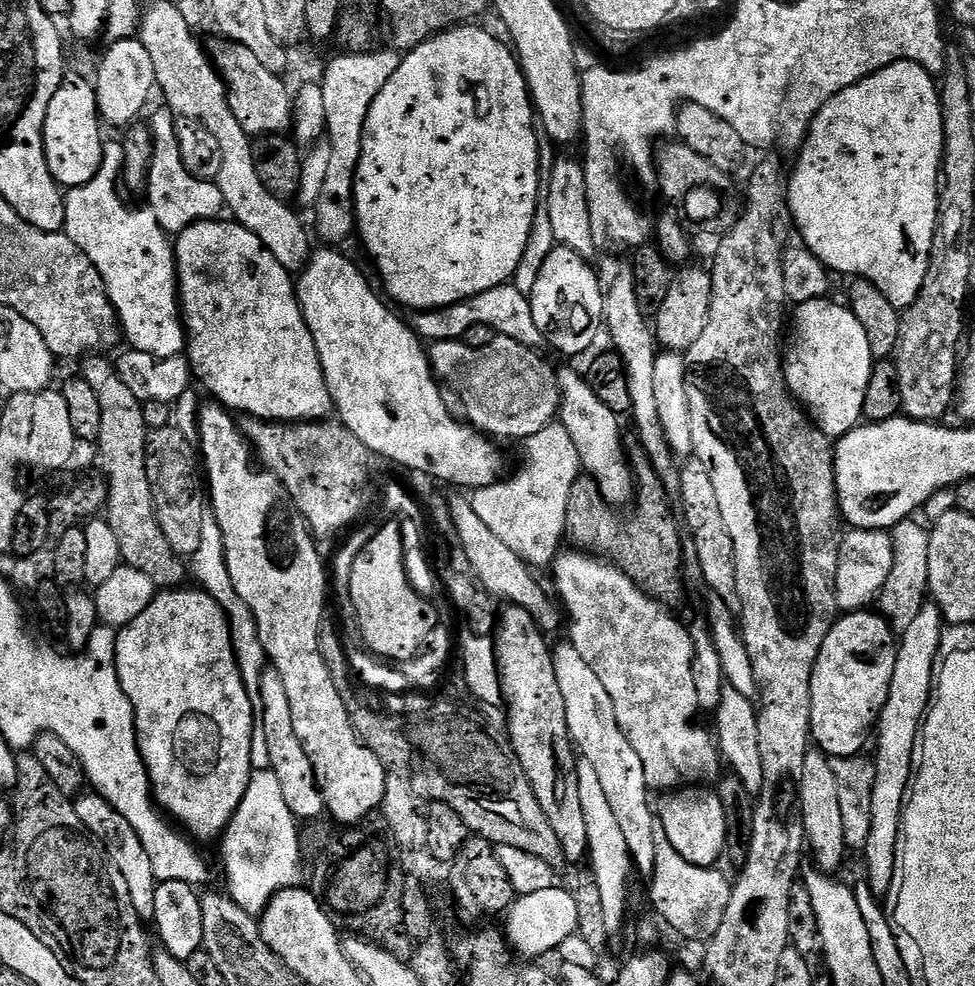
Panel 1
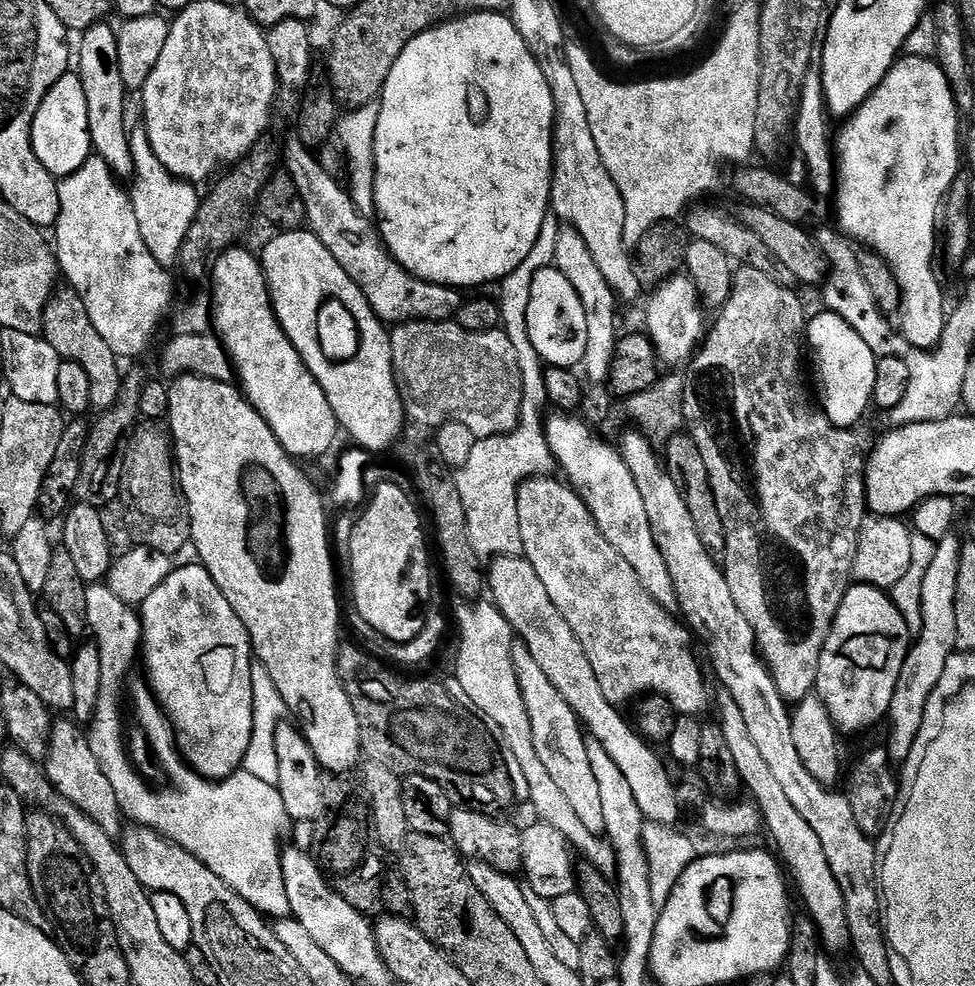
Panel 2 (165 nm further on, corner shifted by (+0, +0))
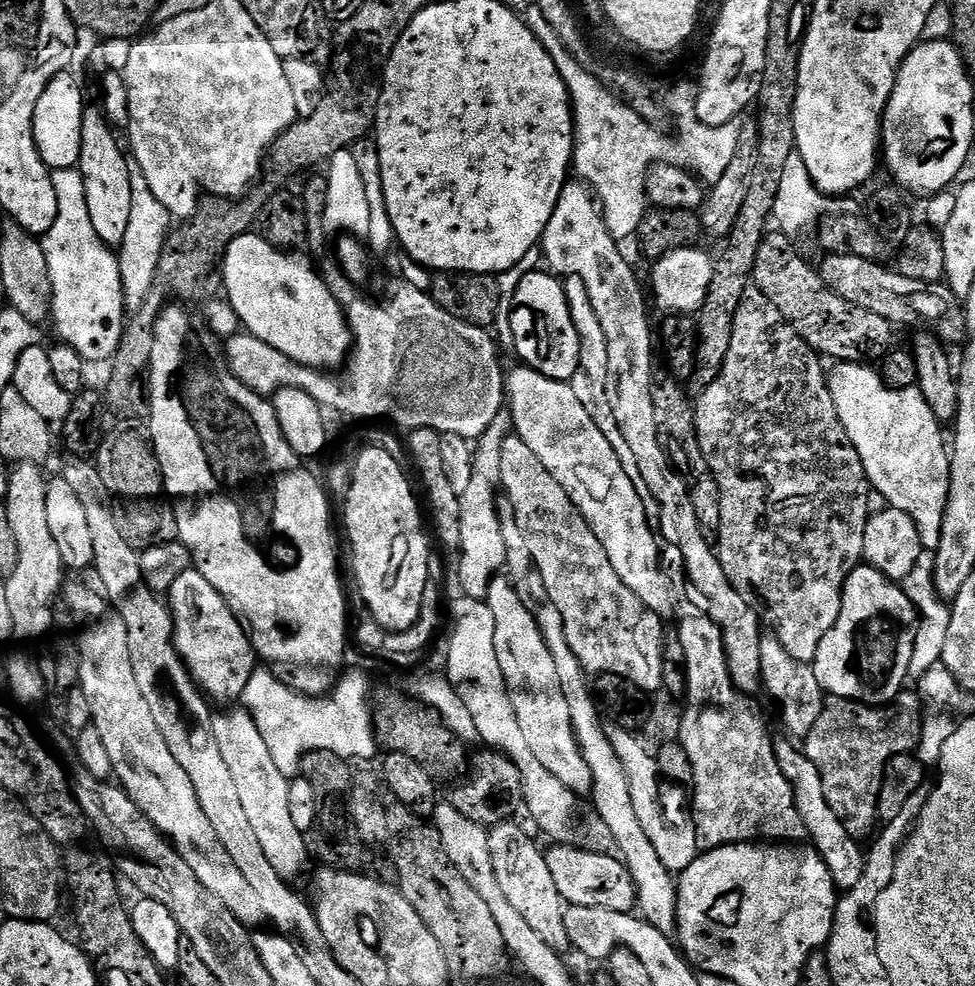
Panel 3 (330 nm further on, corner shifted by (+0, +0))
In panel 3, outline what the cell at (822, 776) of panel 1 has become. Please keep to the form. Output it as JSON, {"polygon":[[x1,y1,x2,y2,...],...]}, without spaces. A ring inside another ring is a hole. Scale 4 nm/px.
{"polygon":[[761,635,760,649,762,650,762,666,760,667,762,686,776,699,776,704,780,707,784,728,789,732,785,733,792,738,808,736,810,730,814,730,814,722,818,722,826,703,824,687,818,682,811,664,803,664,798,662,798,658,790,658,790,654,786,654,786,646,778,642,776,635]]}

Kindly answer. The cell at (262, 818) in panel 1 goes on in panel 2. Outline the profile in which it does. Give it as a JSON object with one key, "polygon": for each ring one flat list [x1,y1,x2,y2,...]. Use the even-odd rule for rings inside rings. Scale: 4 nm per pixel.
{"polygon":[[105,591,103,595,104,601,100,604,100,640,98,639,100,657,102,658,102,690,100,691,100,701,96,707,96,715,90,721,92,729,88,734,86,732,86,743,94,757,97,758,98,766,114,786,115,797,118,798,121,813,128,820,132,819,129,821,133,825,149,828,157,832,159,836,171,840,182,850,194,854,194,858,198,858,207,868,214,870,214,874,218,874,218,878,222,878,222,882,226,882,226,886,230,886,243,900,250,902,250,906,255,908,262,917,271,918,270,916,273,916,271,919,276,922,289,919,292,911,290,910,290,900,286,898,286,882,282,882,280,835,284,831,286,833,289,831,290,821,277,785,262,782,260,779,254,778,254,774,243,770,228,776,222,782,205,780,203,776,199,776,180,755,168,717,164,715,164,709,161,708,151,691,144,686,136,688,132,692,132,704,136,707,136,720,140,723,138,728,147,737,155,758,157,756,160,759,160,764,164,767,164,772,168,775,172,788,166,789,165,792,151,792,147,782,135,772,137,769,134,767,129,749,126,747,124,728,120,725,120,704,116,701,116,695,120,692,120,679,123,678,124,671,128,668,128,648,136,653,141,651,142,620,137,609,133,605,122,602,122,598,118,598,118,594]]}

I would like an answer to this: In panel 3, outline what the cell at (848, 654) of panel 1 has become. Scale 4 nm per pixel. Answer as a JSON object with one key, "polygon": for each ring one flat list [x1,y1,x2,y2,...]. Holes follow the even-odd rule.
{"polygon":[[861,566,855,568,846,578,842,594,842,610,838,622,830,626,822,646,811,666,829,697,837,700,855,700,862,704,883,706,891,704,901,692,905,691,904,680,909,679,910,658,914,658,914,638,918,627,916,608,906,598,903,587,889,576,883,576,877,568]]}

